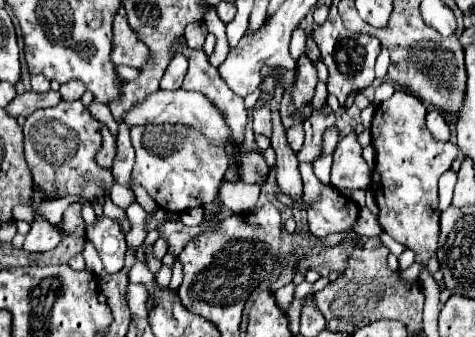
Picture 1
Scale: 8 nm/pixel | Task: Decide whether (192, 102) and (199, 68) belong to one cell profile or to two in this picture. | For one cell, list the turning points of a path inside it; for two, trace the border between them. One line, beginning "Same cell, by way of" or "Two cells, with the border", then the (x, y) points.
Two cells, with the border (182, 88), (188, 91), (202, 92), (210, 100), (210, 103), (213, 103), (216, 109), (222, 113), (227, 128), (230, 128), (231, 131), (230, 149)

